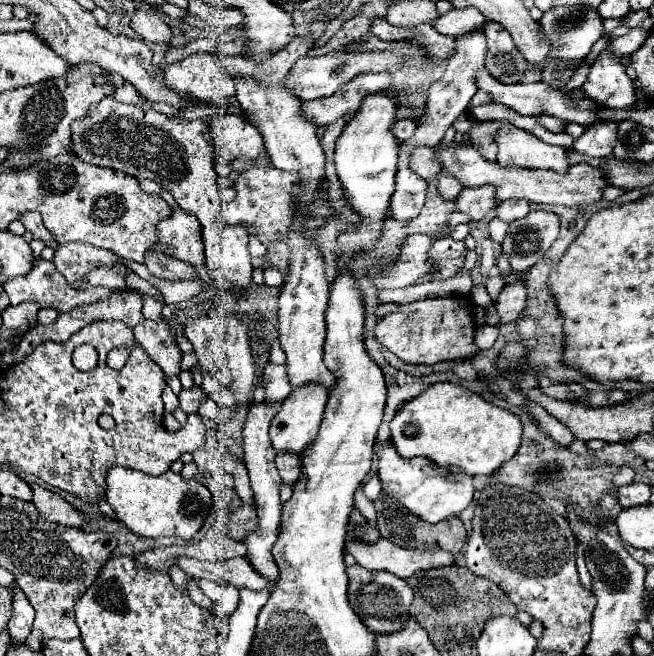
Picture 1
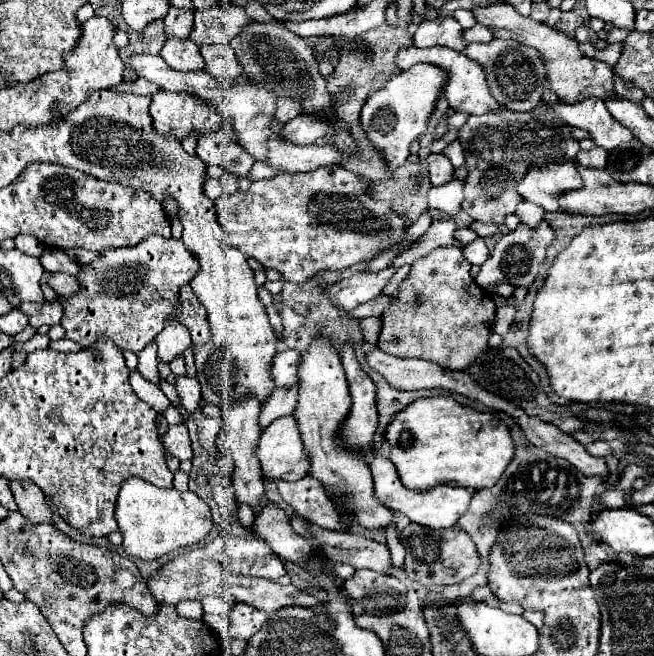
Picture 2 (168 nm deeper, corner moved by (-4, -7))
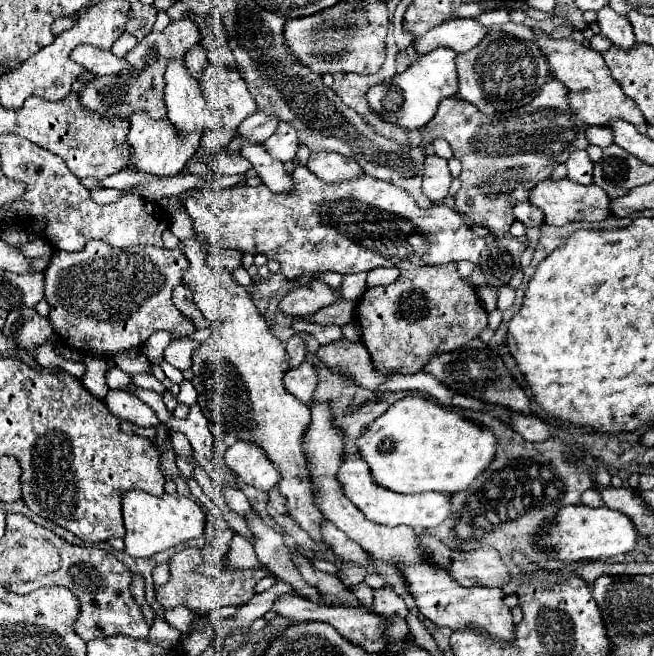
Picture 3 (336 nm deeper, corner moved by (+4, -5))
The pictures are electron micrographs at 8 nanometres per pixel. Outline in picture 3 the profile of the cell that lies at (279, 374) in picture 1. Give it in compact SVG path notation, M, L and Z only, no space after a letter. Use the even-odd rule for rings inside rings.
M292 338L290 342L286 342L286 354L288 354L288 368L300 366L304 362L304 352L306 348L302 346L300 338Z

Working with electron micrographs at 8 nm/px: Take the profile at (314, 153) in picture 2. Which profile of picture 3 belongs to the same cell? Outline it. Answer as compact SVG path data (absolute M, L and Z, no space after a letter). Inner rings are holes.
M328 150L310 154L306 168L326 182L340 182L340 180L356 178L362 174L360 166L352 158L346 158L342 154L328 152Z

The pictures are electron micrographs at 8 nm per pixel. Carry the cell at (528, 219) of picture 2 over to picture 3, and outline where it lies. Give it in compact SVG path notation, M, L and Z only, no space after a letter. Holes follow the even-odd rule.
M520 202L514 206L514 216L516 220L520 220L524 226L540 226L544 222L542 218L542 210L538 210L536 206L532 206L530 202Z

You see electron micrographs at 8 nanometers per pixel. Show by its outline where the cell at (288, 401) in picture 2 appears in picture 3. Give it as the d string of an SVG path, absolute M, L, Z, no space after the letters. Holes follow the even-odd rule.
M302 362L298 368L288 370L282 380L284 380L284 388L300 402L306 404L312 398L316 388L316 374L312 366L306 366L306 362Z

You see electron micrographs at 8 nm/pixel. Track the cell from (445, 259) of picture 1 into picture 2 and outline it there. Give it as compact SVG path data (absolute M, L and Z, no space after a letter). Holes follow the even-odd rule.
M458 246L436 248L428 256L416 260L410 268L408 278L392 294L392 304L382 314L378 348L398 358L422 358L442 368L468 368L474 362L474 358L482 350L486 350L496 312L492 296L478 288L478 284L470 276L470 268L472 264L464 258Z

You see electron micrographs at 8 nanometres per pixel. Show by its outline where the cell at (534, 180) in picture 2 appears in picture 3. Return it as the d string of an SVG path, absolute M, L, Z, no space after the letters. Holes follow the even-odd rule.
M544 178L540 180L532 190L530 190L530 204L542 208L544 212L544 222L552 224L552 226L564 226L568 222L578 222L578 220L588 220L588 222L600 222L604 218L608 218L608 196L606 192L596 186L596 184L588 184L582 186L578 182L572 182L570 178L562 178L562 180L552 180L552 178Z

